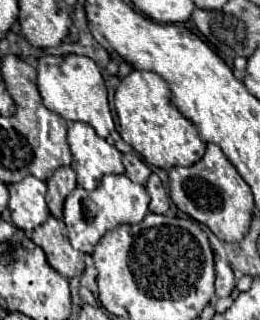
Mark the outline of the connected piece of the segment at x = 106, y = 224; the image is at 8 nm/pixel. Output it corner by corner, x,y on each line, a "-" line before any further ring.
124,174
104,176
102,184
92,192
78,186
66,198
64,204
64,222
68,226
68,238
76,250
92,254
94,246
106,232
114,230
120,224
140,224
148,212
148,204
150,204
150,196
146,194
144,186
134,184

